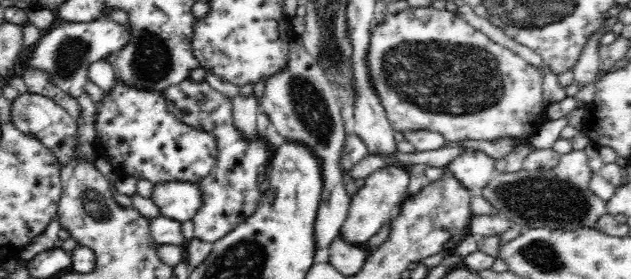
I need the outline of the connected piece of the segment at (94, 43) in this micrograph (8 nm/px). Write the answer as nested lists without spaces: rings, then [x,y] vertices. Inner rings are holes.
[[[96,19],[92,22],[66,22],[51,26],[42,32],[38,43],[30,49],[25,68],[35,68],[49,74],[52,84],[67,92],[70,97],[78,98],[88,84],[88,67],[92,62],[104,58],[107,54],[116,54],[130,42],[131,30],[118,25],[111,19]]]

